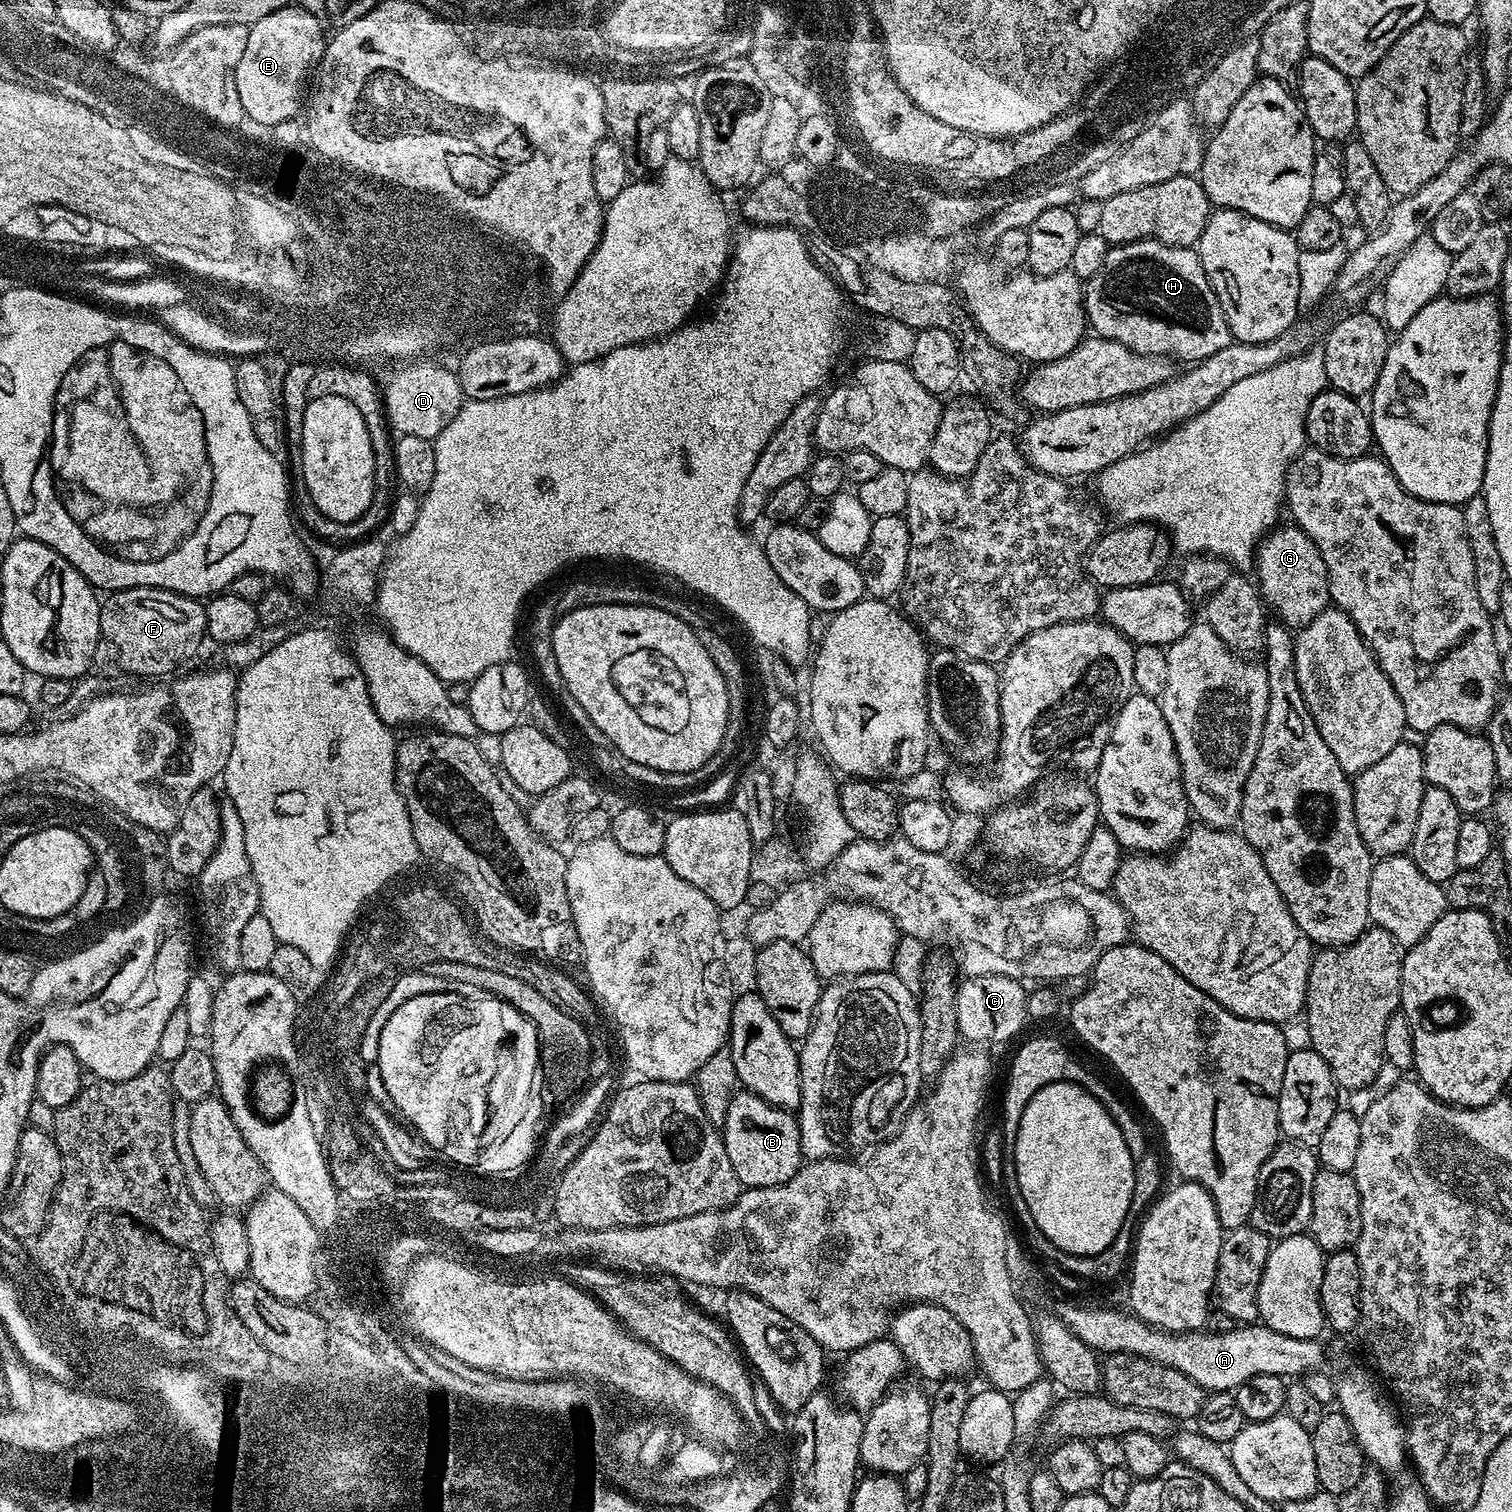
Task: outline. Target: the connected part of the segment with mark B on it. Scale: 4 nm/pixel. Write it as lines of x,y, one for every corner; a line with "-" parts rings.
740,1090
733,1096
726,1110
722,1135
726,1154
730,1154
730,1166
734,1166
734,1174
738,1174
744,1188
773,1188
789,1184
802,1167
797,1117
789,1109
774,1106
753,1092

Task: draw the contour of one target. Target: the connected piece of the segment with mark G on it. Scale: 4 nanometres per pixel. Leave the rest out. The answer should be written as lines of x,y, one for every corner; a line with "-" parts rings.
1277,526
1260,542
1254,557
1255,583
1267,607
1277,612
1279,623
1299,630
1329,607
1328,571
1322,554
1301,528

